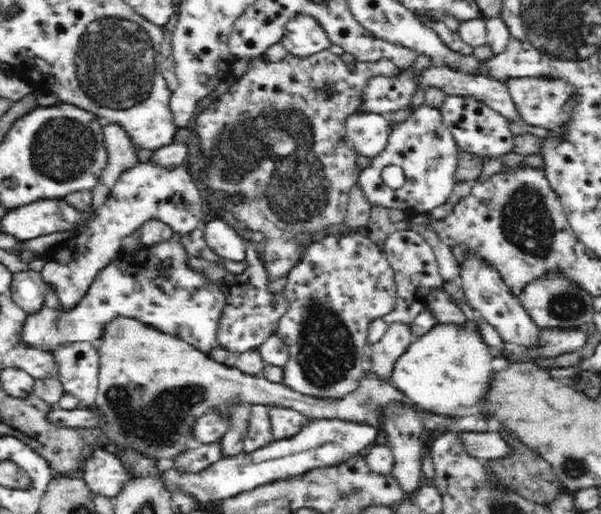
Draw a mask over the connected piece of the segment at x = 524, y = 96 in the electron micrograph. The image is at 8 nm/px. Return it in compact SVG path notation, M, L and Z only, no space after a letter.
M512 78L505 82L520 121L555 130L570 114L571 86L555 80Z

